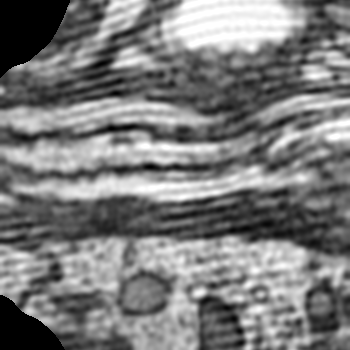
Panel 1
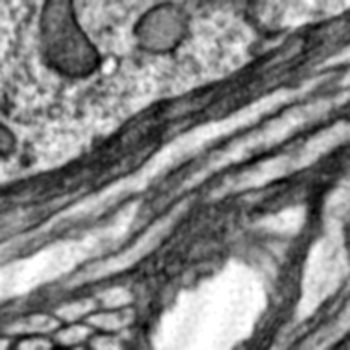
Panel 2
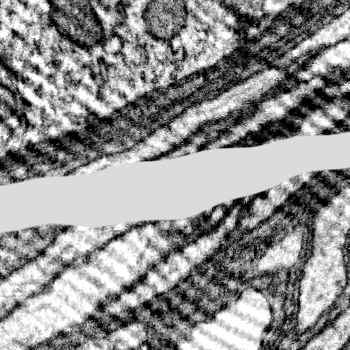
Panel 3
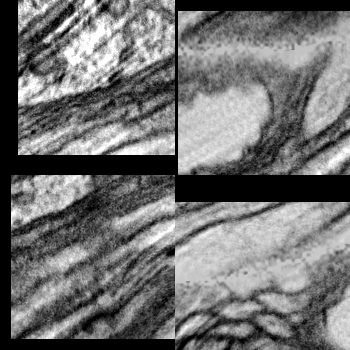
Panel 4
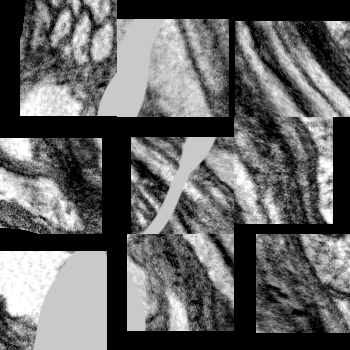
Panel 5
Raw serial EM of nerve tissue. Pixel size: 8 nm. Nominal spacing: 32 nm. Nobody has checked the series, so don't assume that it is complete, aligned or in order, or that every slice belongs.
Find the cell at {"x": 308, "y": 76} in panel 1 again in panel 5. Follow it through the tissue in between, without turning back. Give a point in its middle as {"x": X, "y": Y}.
{"x": 101, "y": 41}

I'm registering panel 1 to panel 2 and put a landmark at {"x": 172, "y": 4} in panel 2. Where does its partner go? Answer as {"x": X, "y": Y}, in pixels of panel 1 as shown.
{"x": 122, "y": 310}

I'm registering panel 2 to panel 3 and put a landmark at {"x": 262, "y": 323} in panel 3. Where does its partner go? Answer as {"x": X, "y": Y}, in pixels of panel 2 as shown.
{"x": 257, "y": 304}

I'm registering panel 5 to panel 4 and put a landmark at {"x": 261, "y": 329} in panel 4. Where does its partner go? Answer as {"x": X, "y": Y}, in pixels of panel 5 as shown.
{"x": 56, "y": 17}

